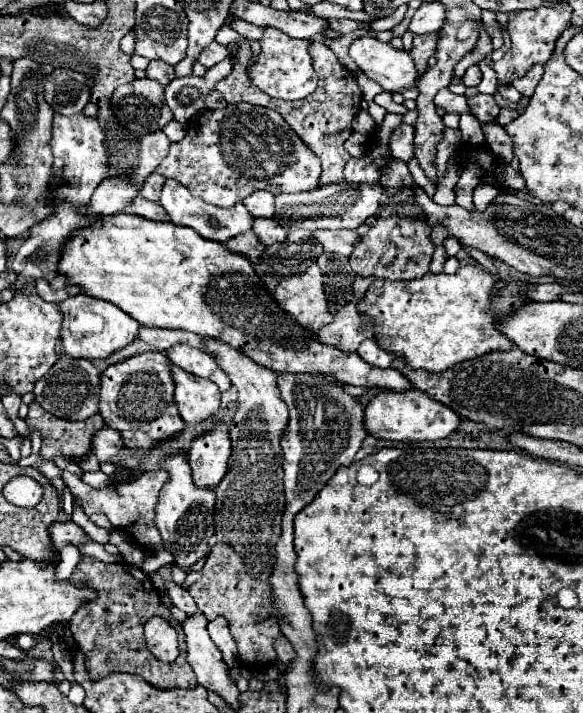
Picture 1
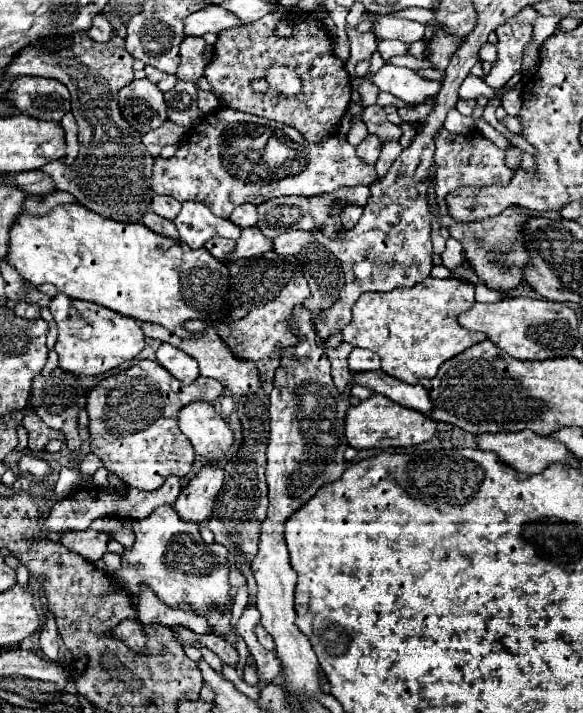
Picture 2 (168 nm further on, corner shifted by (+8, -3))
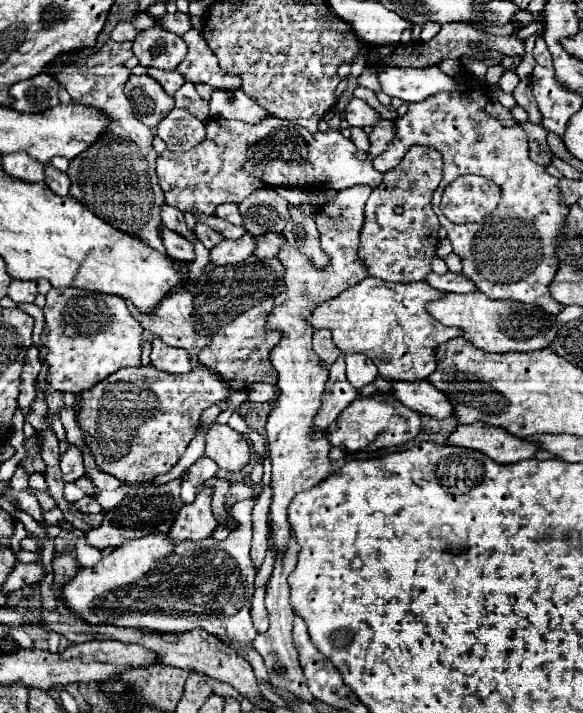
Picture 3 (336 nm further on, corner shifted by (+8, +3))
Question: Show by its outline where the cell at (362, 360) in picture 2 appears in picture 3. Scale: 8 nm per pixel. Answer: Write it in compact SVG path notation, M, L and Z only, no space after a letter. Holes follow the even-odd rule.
M351 354L351 356L345 358L345 364L347 364L347 380L357 390L371 384L379 376L377 366L365 354Z

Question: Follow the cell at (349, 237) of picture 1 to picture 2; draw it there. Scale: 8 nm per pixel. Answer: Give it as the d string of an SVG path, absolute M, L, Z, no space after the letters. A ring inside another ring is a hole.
M289 230L273 240L273 250L279 254L299 254L311 242L315 242L311 230Z

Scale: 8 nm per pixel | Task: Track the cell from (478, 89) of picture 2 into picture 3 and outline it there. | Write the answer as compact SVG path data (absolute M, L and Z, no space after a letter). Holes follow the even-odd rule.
M381 68L379 82L385 94L405 102L421 102L439 92L455 92L461 86L455 78L431 68Z

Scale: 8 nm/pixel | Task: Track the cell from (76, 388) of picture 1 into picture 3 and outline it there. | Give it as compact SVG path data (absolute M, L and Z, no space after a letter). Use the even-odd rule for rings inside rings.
M69 444L67 452L61 456L61 478L63 478L63 482L75 482L83 474L85 474L85 468L83 468L81 450L77 446Z

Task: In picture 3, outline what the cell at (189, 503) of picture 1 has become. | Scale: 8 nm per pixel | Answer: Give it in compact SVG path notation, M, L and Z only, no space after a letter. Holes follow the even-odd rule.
M245 518L231 534L227 540L223 542L215 542L215 538L207 538L207 540L201 540L201 542L181 542L181 544L171 544L169 540L169 534L149 534L145 538L139 538L139 540L127 540L123 542L123 546L115 548L109 556L101 558L99 564L91 566L91 568L79 568L79 574L75 574L75 578L71 578L71 582L67 582L61 592L59 592L59 600L63 602L63 606L67 610L71 610L73 614L77 614L83 622L87 624L113 624L113 626L129 626L129 628L145 628L145 630L157 630L157 632L187 632L187 630L195 630L195 628L201 628L201 630L207 630L209 634L213 634L215 638L219 638L221 642L225 642L227 646L233 644L235 648L241 648L241 650L247 650L247 648L253 648L253 640L257 636L257 630L253 626L253 620L251 620L251 600L253 600L253 592L255 592L255 586L253 586L253 580L255 580L255 568L253 568L253 562L249 560L249 548L251 548L251 518Z

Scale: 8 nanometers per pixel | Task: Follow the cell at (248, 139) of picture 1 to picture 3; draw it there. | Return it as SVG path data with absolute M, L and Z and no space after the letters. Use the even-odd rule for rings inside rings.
M273 116L255 126L237 120L211 120L207 122L207 138L199 146L183 154L171 150L159 154L157 174L169 206L181 212L201 210L203 214L213 214L215 208L225 202L243 202L259 188L281 184L343 190L355 184L375 188L383 182L383 174L373 168L365 152L357 150L341 132L327 130L311 134L309 130ZM251 148L259 148L259 156L251 156Z

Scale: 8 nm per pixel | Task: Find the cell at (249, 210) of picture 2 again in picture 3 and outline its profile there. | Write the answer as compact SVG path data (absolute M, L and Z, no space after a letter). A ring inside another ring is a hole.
M221 204L221 206L215 210L215 216L223 218L223 220L235 224L235 226L241 226L241 224L243 224L243 222L241 222L241 214L239 214L239 210L237 210L237 204Z

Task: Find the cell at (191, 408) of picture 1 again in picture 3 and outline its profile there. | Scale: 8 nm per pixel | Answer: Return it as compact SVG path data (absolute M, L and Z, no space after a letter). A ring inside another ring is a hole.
M213 424L207 432L205 454L215 460L215 464L225 472L239 472L249 464L251 448L243 434L229 426Z

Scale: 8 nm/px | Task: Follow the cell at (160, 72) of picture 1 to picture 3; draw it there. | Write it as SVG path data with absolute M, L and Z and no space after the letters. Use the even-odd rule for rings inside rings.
M147 68L147 74L149 74L151 78L155 78L155 80L163 86L163 90L165 90L167 94L171 94L171 96L173 96L173 92L179 90L179 86L183 86L183 82L185 82L183 74L179 74L177 70L165 72L165 70L157 70L157 68Z

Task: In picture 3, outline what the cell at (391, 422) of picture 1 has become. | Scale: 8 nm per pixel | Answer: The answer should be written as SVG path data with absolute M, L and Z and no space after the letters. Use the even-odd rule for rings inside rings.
M377 394L367 398L355 398L339 418L327 428L327 438L331 446L341 448L345 452L361 452L361 450L381 450L405 444L413 440L421 430L421 418L417 412L403 406L391 394Z

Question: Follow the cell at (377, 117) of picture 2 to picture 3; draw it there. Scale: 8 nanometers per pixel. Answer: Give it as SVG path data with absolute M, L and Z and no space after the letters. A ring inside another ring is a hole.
M359 98L349 100L349 104L345 106L343 118L347 120L349 126L361 126L361 128L375 126L379 122L379 114L375 110L371 110L369 104L359 100Z

